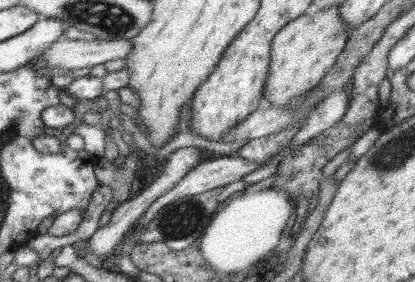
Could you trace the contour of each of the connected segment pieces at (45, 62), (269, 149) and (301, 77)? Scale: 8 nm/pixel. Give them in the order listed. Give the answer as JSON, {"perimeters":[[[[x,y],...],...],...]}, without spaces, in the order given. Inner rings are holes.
{"perimeters":[[[[61,36],[57,41],[53,41],[41,55],[37,55],[34,62],[48,68],[67,68],[67,70],[91,68],[107,60],[127,57],[131,47],[133,47],[131,40],[85,41],[69,40]]],[[[289,126],[281,132],[273,132],[268,136],[259,139],[246,141],[246,144],[237,150],[235,156],[246,160],[246,162],[263,163],[264,160],[271,159],[277,152],[280,152],[288,145],[289,140],[297,134],[299,126]]],[[[339,4],[325,6],[311,16],[301,14],[282,26],[271,39],[271,59],[269,59],[265,85],[263,85],[262,105],[285,107],[291,98],[303,96],[317,86],[327,70],[335,64],[350,31],[341,20]]]]}

